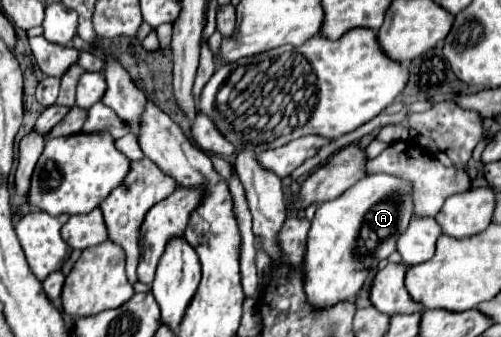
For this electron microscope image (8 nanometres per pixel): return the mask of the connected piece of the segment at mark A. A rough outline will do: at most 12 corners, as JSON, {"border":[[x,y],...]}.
{"border":[[372,174],[318,206],[306,244],[316,308],[354,300],[396,250],[412,184]]}

